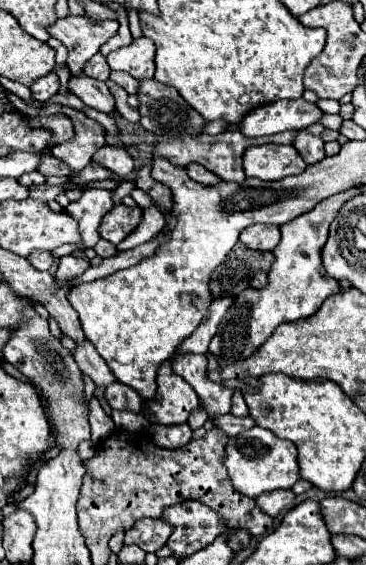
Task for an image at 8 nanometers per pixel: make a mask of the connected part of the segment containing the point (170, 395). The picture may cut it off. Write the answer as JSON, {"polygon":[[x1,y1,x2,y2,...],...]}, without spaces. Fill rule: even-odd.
{"polygon":[[171,359,161,363,157,371,157,395,147,403,151,421,161,425,179,425,185,423,189,413,199,407,199,399,191,385,175,375,171,369]]}

